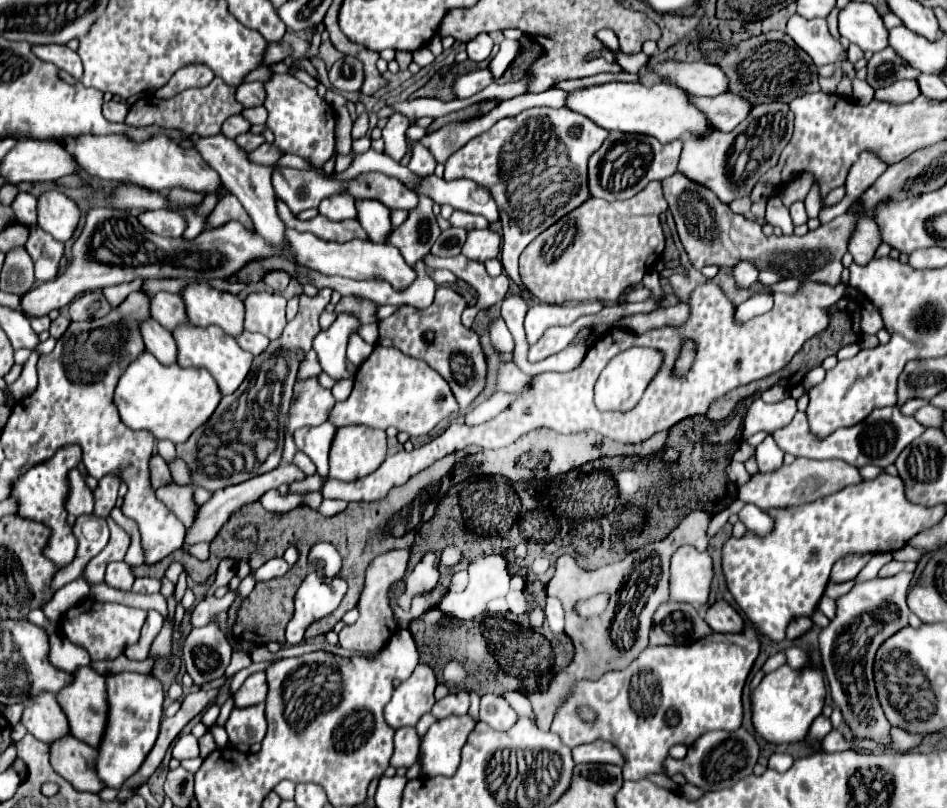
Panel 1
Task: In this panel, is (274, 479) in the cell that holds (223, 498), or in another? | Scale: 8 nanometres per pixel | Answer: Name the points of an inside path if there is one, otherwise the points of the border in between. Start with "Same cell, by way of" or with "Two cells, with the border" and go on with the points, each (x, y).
Same cell, by way of (248, 490)

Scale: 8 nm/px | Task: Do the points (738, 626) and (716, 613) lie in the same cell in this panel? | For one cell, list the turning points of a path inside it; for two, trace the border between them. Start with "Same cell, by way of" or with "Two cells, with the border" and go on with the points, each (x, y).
Same cell, by way of (732, 626), (724, 619)

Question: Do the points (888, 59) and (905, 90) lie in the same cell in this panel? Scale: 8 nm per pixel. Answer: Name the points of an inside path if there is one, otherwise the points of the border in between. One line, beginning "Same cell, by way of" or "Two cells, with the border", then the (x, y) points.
Two cells, with the border (876, 90), (886, 88), (888, 85), (891, 85), (893, 84), (893, 82), (896, 81), (916, 80)

